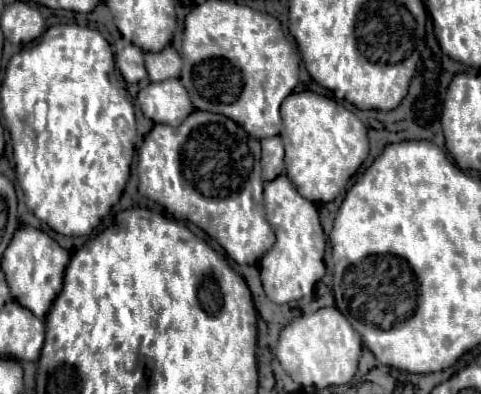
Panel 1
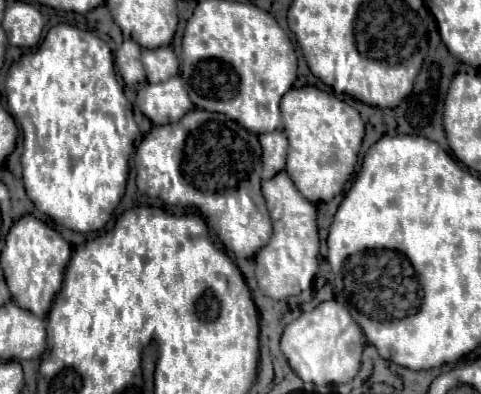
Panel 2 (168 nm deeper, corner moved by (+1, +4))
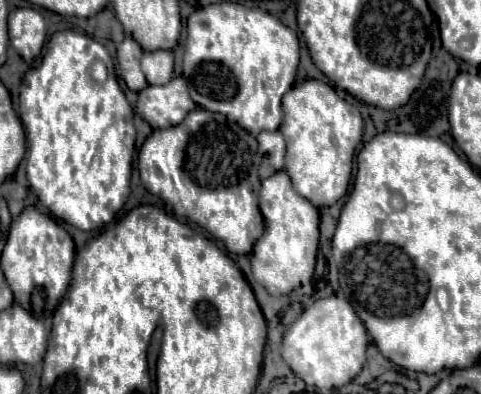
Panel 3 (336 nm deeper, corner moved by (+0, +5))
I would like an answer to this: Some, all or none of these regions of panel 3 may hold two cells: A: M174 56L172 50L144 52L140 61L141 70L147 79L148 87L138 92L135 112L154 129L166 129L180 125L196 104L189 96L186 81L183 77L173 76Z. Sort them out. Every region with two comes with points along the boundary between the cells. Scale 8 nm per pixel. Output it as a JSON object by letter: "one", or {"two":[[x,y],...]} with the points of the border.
{"A":{"two":[[174,76],[162,84],[148,85]]}}

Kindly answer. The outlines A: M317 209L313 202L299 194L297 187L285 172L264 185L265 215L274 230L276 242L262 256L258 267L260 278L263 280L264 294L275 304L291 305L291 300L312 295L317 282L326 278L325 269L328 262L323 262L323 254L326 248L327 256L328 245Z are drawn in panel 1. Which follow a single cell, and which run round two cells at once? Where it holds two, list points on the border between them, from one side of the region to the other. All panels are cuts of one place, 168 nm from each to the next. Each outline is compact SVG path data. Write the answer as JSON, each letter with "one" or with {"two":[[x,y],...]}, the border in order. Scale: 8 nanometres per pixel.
{"A":"one"}

